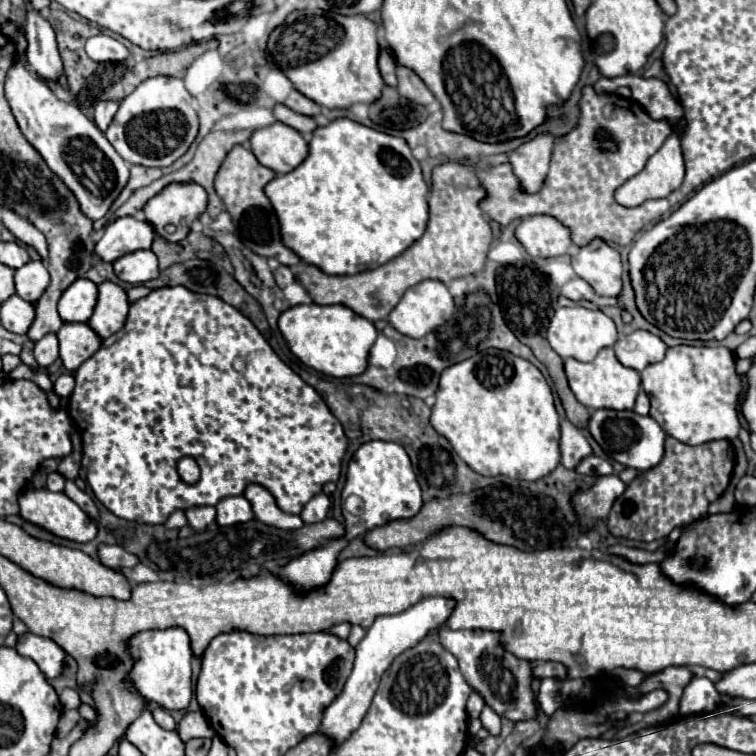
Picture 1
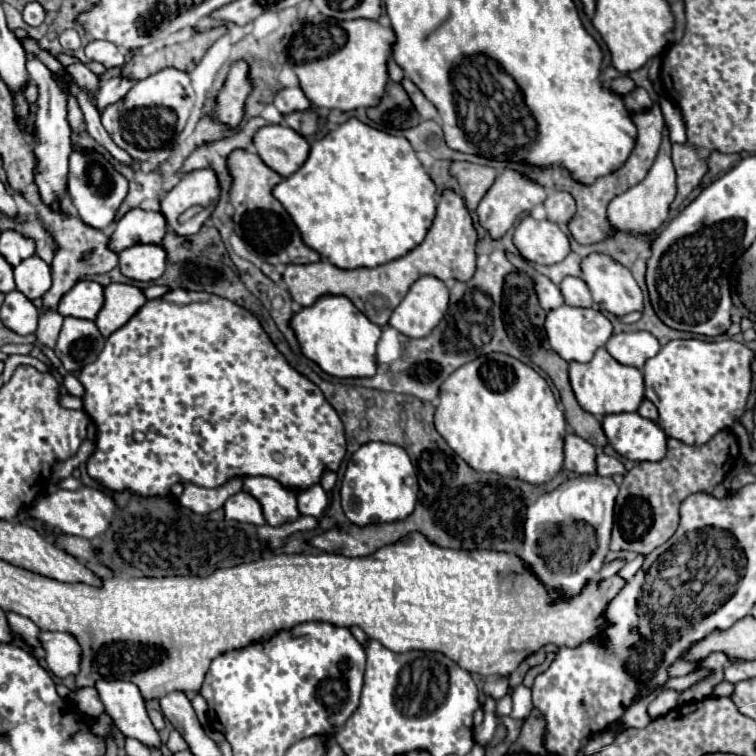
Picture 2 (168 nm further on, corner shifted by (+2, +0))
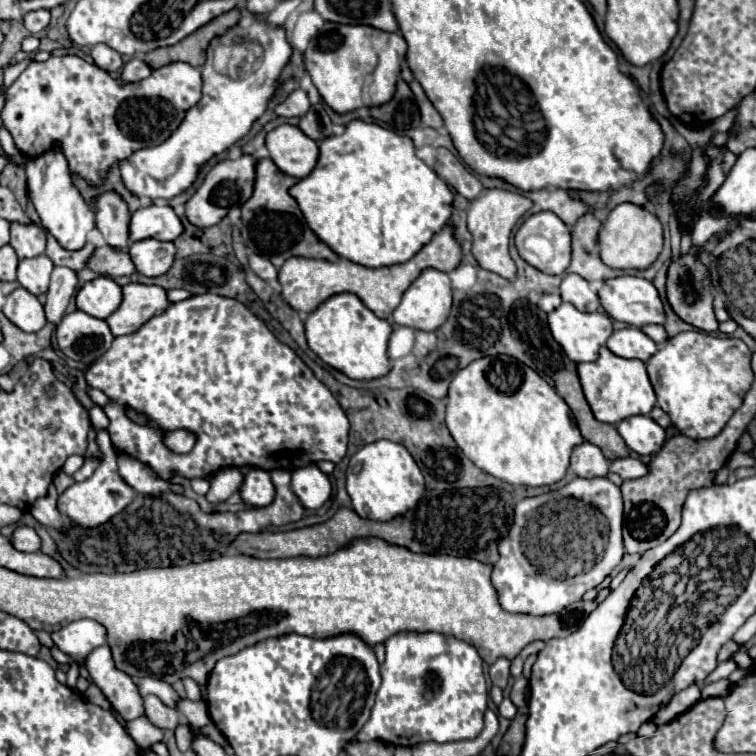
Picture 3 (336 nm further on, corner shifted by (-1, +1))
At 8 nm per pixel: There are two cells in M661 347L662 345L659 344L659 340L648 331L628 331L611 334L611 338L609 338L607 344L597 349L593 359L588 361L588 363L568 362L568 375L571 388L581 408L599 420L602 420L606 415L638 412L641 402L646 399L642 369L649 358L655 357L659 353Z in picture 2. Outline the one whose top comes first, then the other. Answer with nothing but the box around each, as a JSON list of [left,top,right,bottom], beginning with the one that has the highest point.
[[605,331,662,370],[568,347,645,420]]

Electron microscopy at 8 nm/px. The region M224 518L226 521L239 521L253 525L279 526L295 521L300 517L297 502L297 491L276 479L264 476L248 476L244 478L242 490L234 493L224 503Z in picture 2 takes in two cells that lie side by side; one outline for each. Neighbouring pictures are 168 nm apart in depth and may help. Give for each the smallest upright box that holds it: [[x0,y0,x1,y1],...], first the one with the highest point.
[[242,476,300,526],[224,490,267,525]]

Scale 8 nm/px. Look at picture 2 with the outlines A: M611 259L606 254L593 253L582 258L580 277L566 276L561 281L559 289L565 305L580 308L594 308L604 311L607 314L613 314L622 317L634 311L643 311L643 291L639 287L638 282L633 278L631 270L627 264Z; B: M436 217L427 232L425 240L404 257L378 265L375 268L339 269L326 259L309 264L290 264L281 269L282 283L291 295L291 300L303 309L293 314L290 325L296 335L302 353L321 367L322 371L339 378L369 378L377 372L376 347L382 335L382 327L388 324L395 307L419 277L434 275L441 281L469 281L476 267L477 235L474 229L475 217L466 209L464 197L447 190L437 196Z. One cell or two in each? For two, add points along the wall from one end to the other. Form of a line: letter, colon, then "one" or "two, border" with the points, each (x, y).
A: two, border (580, 276), (586, 284), (595, 306)
B: two, border (302, 307), (309, 306), (323, 294), (342, 294), (381, 328)

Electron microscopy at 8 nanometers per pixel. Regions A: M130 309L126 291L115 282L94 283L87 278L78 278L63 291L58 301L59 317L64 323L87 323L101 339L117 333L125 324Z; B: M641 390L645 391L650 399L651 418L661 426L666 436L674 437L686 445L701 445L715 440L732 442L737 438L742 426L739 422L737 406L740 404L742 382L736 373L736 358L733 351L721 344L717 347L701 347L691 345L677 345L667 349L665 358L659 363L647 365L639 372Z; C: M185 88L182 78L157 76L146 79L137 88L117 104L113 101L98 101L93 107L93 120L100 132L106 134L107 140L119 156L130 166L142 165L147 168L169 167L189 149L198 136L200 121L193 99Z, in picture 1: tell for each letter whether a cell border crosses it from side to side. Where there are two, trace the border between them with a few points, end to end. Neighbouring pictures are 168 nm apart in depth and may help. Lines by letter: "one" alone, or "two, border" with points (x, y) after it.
A: two, border (97, 284), (96, 303), (86, 322)
B: one
C: two, border (118, 103), (118, 107), (105, 132)

